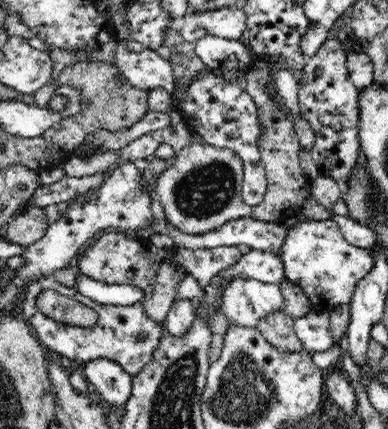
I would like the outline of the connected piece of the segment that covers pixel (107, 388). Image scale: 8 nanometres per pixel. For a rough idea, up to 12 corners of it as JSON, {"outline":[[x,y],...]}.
{"outline":[[112,360],[84,364],[105,408],[128,402],[133,377]]}

